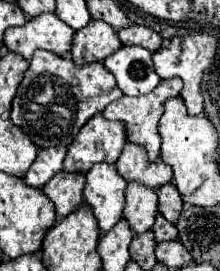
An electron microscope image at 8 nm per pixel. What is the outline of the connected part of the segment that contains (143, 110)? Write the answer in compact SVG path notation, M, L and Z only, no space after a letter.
M171 78L171 80L161 80L159 86L155 90L151 90L149 94L145 96L121 96L119 100L111 102L105 110L103 110L103 116L111 118L111 120L123 120L127 124L127 138L129 142L135 142L135 144L141 144L143 148L147 148L147 154L151 160L157 158L159 154L159 146L161 146L161 138L159 138L159 118L163 114L163 102L171 96L177 96L181 92L181 86L183 86L183 80L181 78Z

